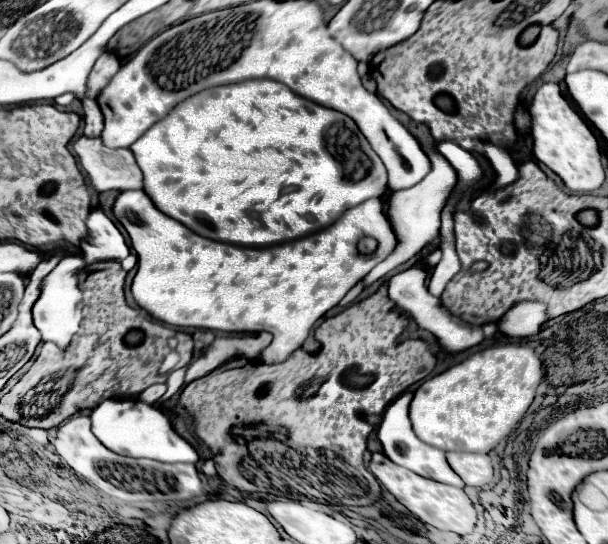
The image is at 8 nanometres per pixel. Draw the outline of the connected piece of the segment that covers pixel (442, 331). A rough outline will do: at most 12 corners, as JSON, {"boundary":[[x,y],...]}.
{"boundary":[[422,268],[388,278],[388,296],[432,332],[446,354],[478,346],[484,332],[434,298]]}

